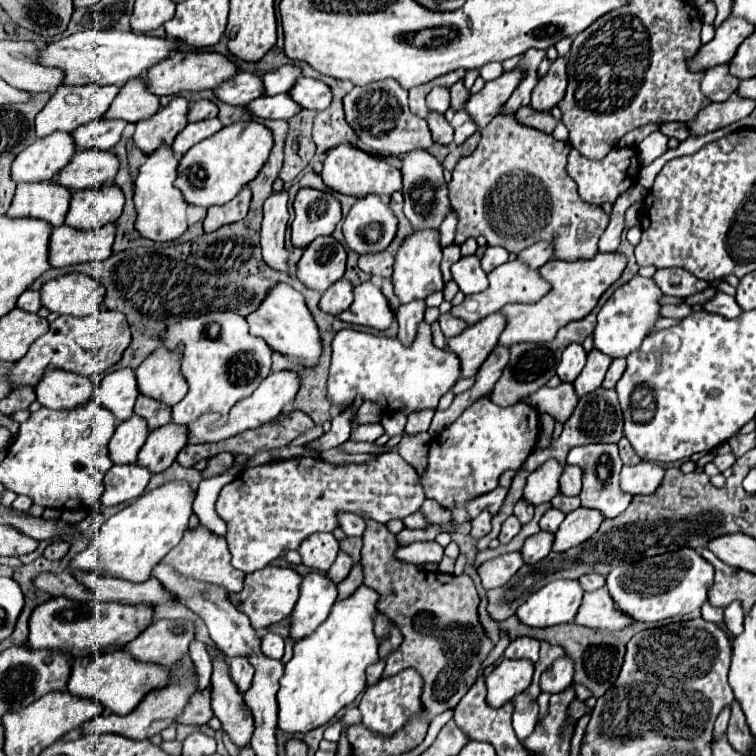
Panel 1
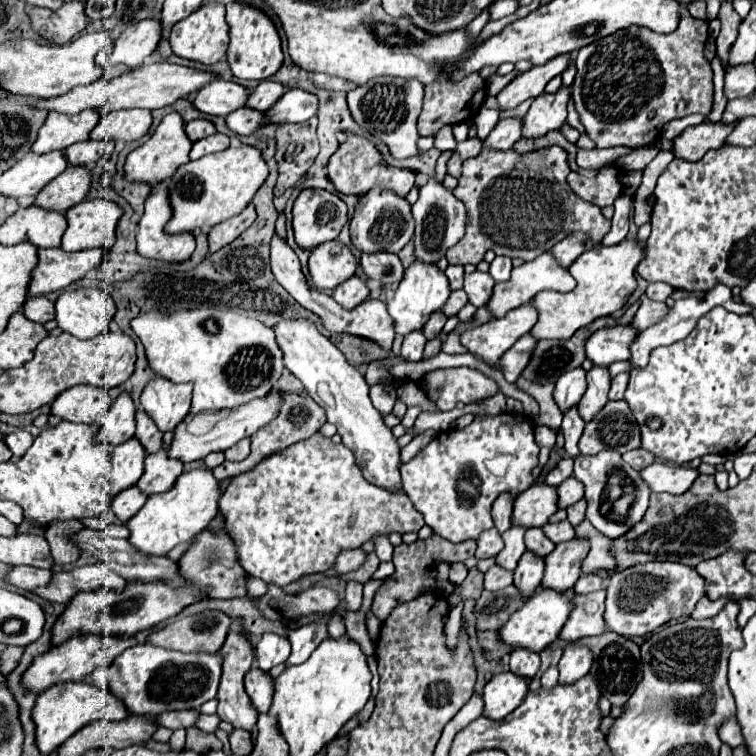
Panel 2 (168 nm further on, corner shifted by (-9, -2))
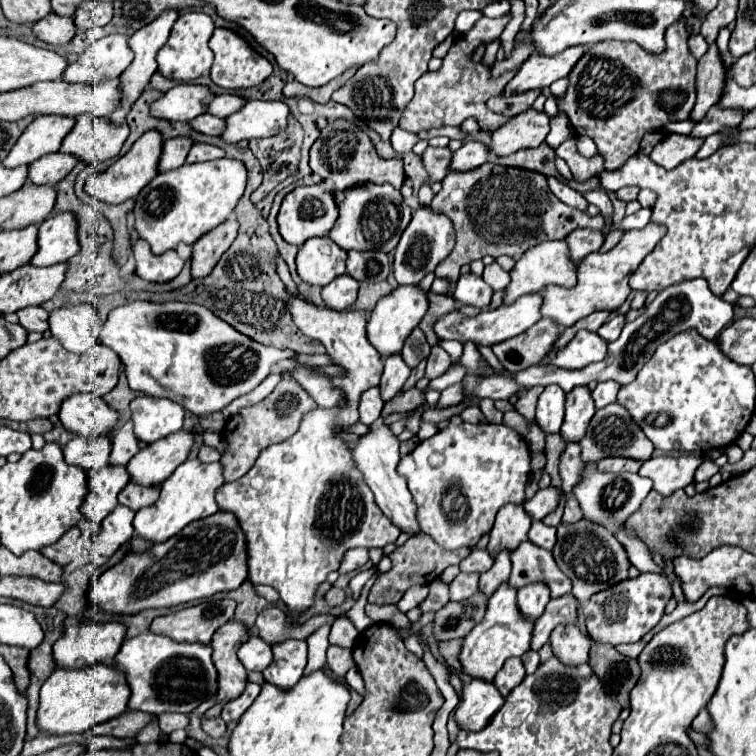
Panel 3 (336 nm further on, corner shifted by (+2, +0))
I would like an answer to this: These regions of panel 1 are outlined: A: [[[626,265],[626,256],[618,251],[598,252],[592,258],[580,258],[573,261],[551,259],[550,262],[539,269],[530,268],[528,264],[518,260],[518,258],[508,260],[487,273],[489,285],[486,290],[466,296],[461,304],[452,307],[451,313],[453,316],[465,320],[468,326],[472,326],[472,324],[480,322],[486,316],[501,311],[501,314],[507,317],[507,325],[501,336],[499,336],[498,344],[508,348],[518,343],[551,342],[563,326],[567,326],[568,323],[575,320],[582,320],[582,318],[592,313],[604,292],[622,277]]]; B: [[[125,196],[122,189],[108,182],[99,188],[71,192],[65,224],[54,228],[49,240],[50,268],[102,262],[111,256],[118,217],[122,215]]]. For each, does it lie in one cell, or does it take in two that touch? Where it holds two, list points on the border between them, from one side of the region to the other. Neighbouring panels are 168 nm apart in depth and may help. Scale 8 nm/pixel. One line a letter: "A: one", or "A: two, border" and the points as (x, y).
A: two, border (539, 269), (539, 273), (550, 284), (547, 292), (536, 301), (510, 302), (501, 310)
B: two, border (65, 222), (70, 227), (83, 230), (92, 230), (106, 223), (114, 223)

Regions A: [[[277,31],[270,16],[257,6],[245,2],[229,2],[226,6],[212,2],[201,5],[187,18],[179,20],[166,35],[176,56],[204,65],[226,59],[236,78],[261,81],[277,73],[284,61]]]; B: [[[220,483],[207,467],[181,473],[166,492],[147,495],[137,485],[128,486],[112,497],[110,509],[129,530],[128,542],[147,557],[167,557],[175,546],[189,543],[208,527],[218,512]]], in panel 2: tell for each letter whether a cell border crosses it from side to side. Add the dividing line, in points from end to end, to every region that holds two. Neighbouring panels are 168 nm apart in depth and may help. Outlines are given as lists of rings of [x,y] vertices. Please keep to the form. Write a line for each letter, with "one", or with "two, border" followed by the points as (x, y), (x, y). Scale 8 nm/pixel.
A: two, border (226, 6), (225, 19), (229, 29), (229, 40), (225, 52), (226, 58)
B: two, border (148, 495), (144, 504), (124, 523)

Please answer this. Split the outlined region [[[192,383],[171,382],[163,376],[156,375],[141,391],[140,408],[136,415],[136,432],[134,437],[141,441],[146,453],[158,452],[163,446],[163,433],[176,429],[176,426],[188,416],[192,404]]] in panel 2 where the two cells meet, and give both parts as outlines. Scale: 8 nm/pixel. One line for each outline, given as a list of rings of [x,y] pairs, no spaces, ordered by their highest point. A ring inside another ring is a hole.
[[[156,375],[141,391],[139,403],[163,433],[176,429],[188,416],[192,404],[192,383],[171,382]]]
[[[139,408],[136,415],[136,432],[134,437],[141,441],[146,453],[158,452],[163,446],[163,432],[142,408]]]

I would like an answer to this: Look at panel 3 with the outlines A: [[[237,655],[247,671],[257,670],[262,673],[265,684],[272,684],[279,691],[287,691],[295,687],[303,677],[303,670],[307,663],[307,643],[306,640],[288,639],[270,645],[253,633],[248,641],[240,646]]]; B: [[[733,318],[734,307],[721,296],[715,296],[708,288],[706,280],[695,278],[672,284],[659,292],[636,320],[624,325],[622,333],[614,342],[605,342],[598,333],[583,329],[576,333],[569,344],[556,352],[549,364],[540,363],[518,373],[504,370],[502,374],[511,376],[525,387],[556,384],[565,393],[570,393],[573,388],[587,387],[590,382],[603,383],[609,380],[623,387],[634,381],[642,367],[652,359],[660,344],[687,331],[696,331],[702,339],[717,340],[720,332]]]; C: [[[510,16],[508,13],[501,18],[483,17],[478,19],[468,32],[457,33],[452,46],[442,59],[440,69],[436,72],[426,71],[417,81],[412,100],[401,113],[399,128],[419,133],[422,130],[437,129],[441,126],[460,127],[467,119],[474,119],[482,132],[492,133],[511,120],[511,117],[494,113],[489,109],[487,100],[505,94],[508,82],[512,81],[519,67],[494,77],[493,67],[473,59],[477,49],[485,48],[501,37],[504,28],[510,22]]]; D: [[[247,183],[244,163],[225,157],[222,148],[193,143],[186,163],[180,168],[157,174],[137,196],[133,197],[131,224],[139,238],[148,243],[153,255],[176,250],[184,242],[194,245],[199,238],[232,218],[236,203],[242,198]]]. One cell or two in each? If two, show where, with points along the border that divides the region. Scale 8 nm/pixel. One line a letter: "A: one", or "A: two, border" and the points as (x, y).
A: two, border (272, 645), (272, 661), (261, 672)
B: two, border (608, 343), (606, 353), (601, 360), (588, 363), (579, 369), (566, 369), (549, 364)
C: one
D: two, border (224, 157), (205, 161), (186, 163)

